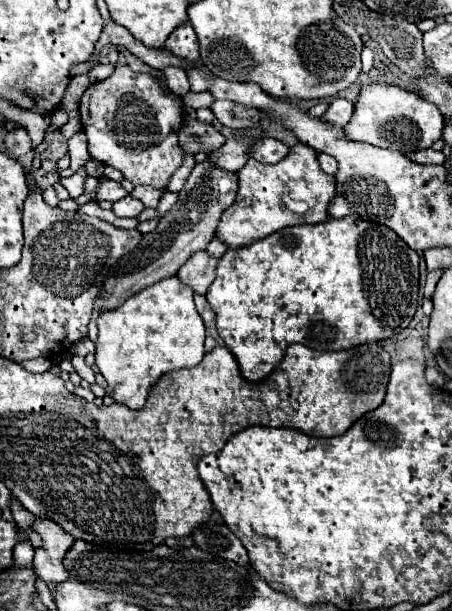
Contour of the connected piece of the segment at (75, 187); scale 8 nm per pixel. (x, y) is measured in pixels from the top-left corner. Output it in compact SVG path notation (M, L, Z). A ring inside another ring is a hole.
M79 168L71 178L61 178L61 184L69 190L71 198L79 198L81 194L85 194L85 178L87 178L87 172L83 168Z

